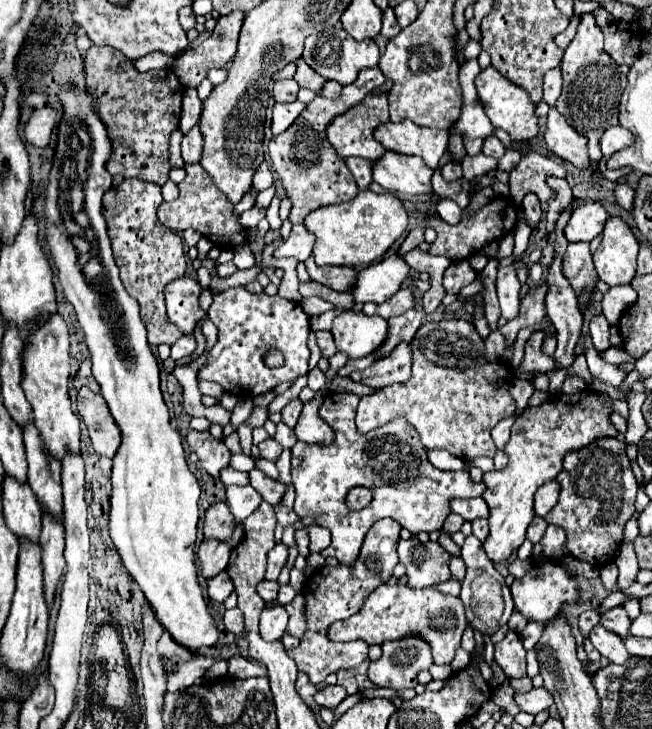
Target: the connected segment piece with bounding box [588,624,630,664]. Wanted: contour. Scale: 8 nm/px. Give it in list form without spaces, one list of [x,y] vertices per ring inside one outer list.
[[[594,626],[588,634],[588,640],[596,646],[596,650],[606,656],[610,662],[614,664],[624,664],[626,658],[630,656],[628,650],[624,648],[624,642],[618,634],[612,634],[610,630],[606,630],[604,626]]]

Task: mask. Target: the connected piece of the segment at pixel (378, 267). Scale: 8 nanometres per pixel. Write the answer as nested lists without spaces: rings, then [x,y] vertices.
[[[388,256],[380,262],[374,262],[358,272],[356,284],[352,286],[350,294],[354,302],[366,304],[382,304],[388,300],[396,290],[402,286],[406,274],[410,272],[410,266],[400,256]]]

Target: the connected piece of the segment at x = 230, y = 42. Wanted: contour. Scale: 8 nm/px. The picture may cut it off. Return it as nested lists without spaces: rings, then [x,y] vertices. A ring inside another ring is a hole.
[[[242,12],[220,16],[214,34],[204,36],[198,50],[186,48],[186,52],[176,58],[174,72],[186,88],[196,88],[210,68],[222,68],[236,54],[242,20]]]

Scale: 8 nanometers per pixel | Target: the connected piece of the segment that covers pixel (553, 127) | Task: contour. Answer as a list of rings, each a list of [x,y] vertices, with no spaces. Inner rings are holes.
[[[550,108],[548,112],[544,142],[546,142],[546,148],[556,156],[560,156],[562,160],[568,160],[578,168],[590,166],[590,158],[586,152],[588,140],[580,136],[556,108]]]

